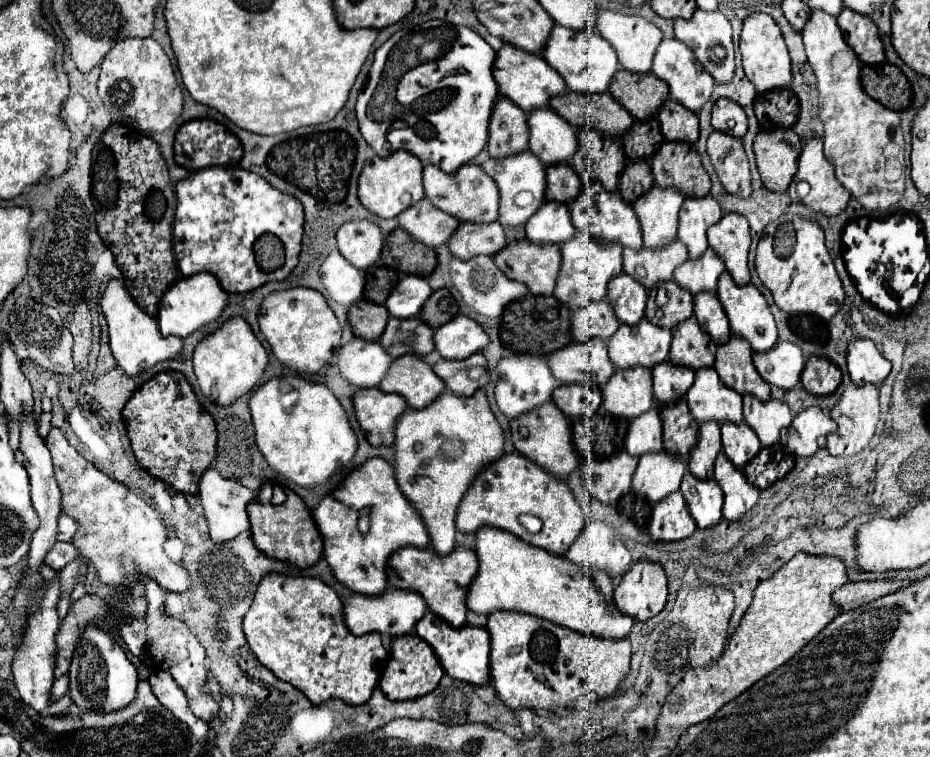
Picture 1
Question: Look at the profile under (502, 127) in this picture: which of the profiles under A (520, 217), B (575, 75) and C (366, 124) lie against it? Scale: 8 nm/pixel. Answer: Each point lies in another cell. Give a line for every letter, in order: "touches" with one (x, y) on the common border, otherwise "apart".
A: touches (509, 154)
B: apart
C: touches (489, 120)

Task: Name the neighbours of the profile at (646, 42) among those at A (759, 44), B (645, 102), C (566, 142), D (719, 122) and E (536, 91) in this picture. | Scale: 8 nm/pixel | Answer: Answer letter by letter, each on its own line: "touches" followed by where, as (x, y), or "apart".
A: apart
B: touches (634, 71)
C: apart
D: apart
E: apart

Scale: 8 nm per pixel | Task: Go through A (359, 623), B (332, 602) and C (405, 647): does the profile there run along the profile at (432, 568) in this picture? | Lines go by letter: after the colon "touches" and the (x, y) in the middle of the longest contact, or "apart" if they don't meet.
A: touches (412, 591)
B: apart
C: apart

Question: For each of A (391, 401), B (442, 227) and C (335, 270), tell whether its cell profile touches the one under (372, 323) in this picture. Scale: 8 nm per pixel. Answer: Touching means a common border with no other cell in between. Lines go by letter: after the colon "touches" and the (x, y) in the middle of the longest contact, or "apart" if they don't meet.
A: apart
B: apart
C: touches (356, 302)

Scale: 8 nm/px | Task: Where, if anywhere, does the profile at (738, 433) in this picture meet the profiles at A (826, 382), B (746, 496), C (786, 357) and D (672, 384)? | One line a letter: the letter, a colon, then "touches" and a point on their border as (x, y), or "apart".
A: apart
B: touches (730, 460)
C: apart
D: apart

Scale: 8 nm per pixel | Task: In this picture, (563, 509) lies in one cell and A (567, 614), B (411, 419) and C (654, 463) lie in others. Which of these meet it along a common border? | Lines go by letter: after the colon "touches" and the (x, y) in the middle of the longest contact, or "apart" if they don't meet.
A: touches (520, 538)
B: touches (469, 486)
C: apart

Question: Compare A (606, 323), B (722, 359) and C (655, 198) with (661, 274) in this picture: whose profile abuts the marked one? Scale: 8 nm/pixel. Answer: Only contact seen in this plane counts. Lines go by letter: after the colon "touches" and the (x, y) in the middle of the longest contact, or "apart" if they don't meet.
A: apart
B: apart
C: touches (660, 247)

